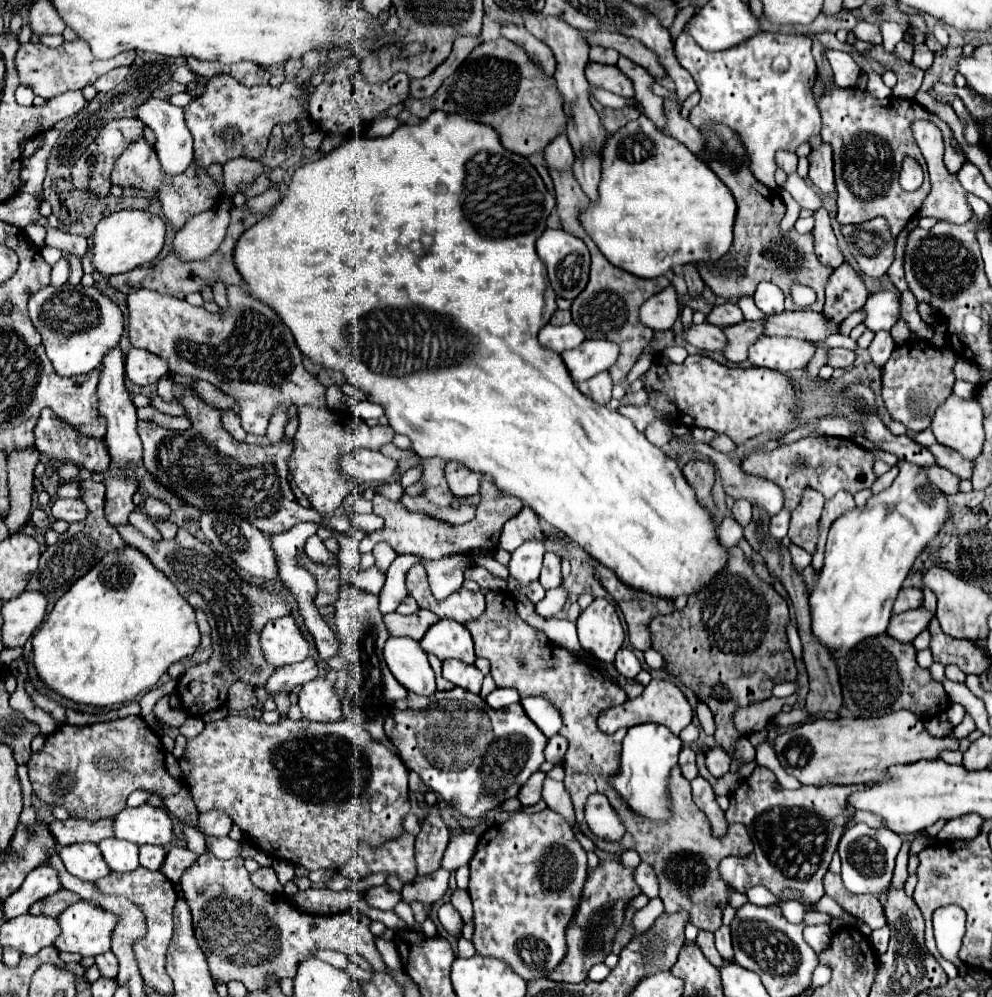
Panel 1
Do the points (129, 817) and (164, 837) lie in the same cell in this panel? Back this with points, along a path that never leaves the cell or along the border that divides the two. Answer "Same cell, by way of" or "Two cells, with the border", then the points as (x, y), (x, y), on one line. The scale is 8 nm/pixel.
Same cell, by way of (150, 827)

